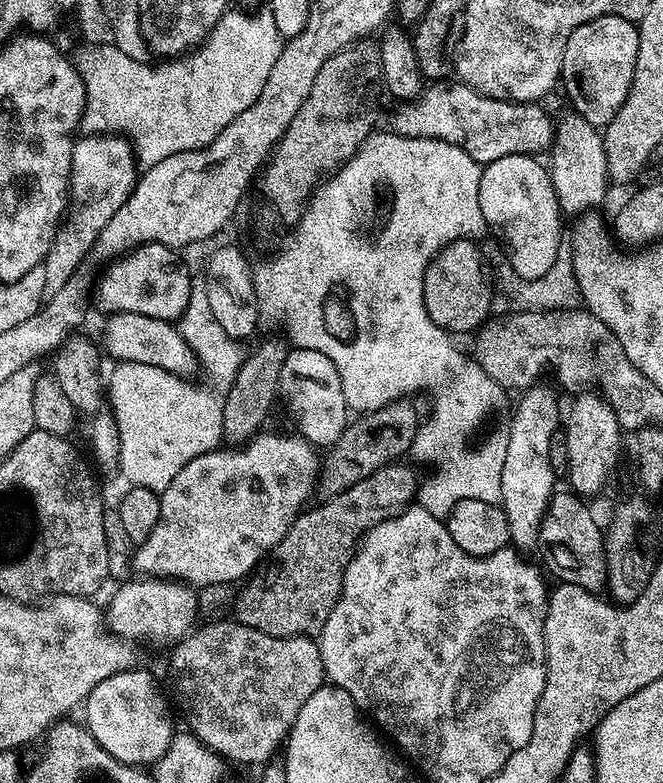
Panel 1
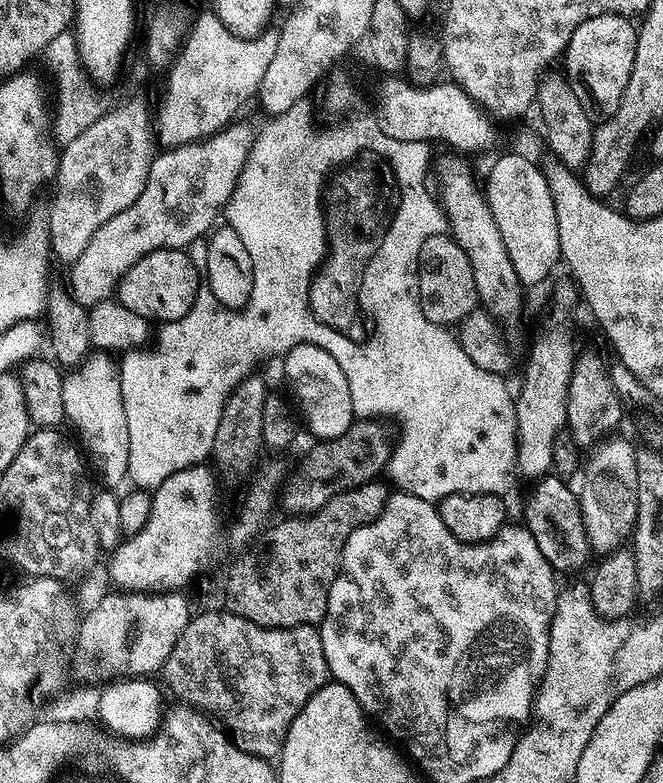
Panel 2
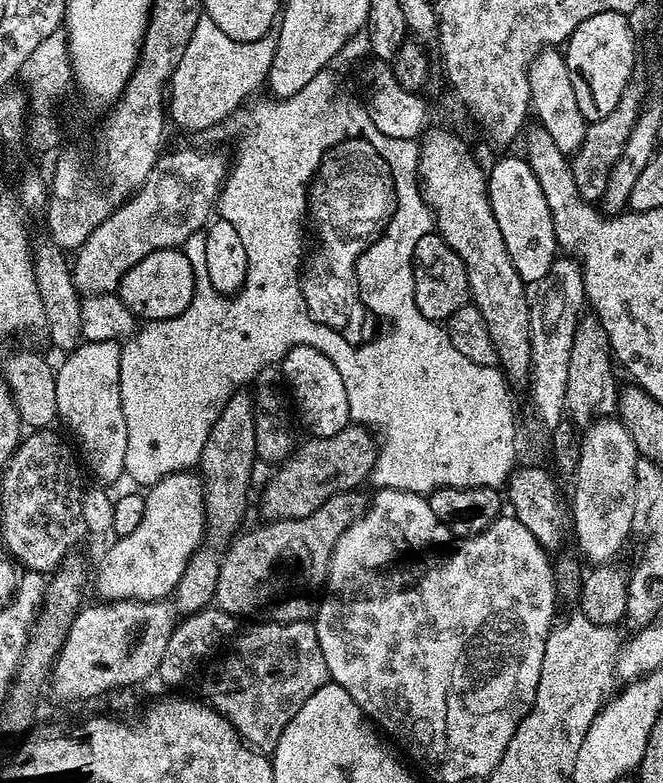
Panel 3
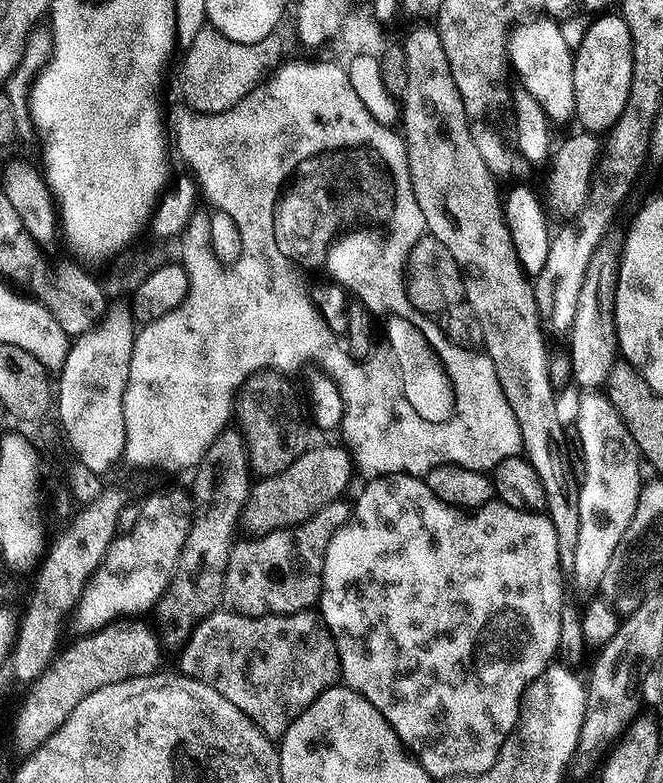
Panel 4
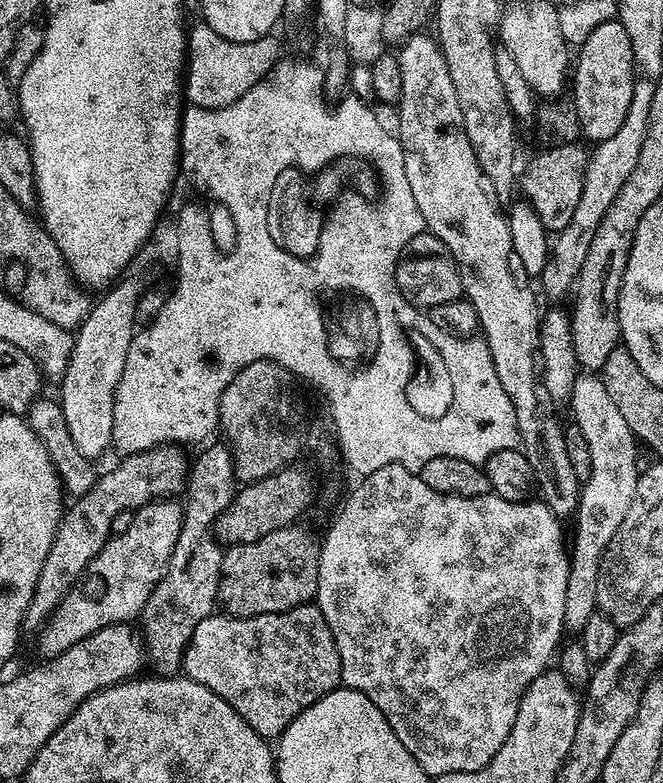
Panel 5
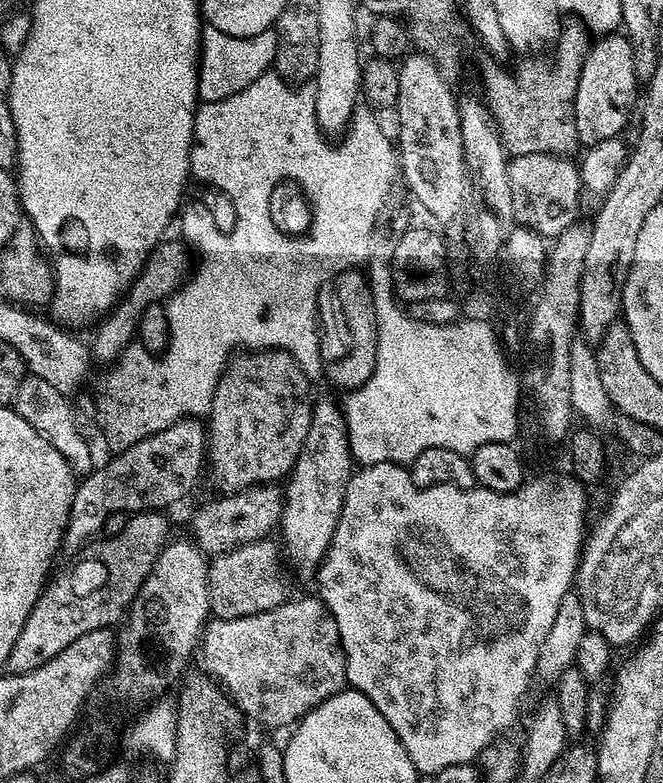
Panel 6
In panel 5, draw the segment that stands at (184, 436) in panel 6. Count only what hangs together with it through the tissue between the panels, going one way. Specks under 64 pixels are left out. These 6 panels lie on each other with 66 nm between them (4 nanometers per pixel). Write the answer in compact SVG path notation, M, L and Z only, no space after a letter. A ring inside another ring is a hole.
M164 446L159 450L125 456L119 461L121 464L114 465L105 476L103 473L90 491L75 497L72 504L67 505L64 515L60 517L50 554L46 554L46 562L42 562L42 574L38 574L32 601L24 612L25 629L39 629L64 601L64 597L80 583L93 558L113 535L111 520L116 514L132 512L144 504L151 504L153 500L172 498L185 491L190 460L180 452L183 451Z

